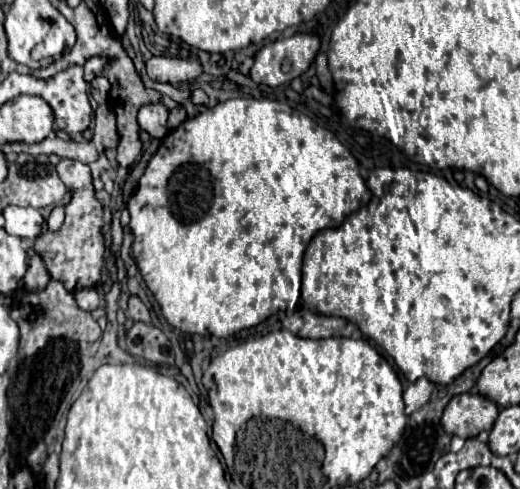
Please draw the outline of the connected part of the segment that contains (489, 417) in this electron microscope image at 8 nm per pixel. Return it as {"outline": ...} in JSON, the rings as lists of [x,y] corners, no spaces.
{"outline":[[[461,393],[447,403],[441,425],[445,433],[469,439],[481,431],[489,431],[497,415],[499,407],[491,399],[479,393]]]}

